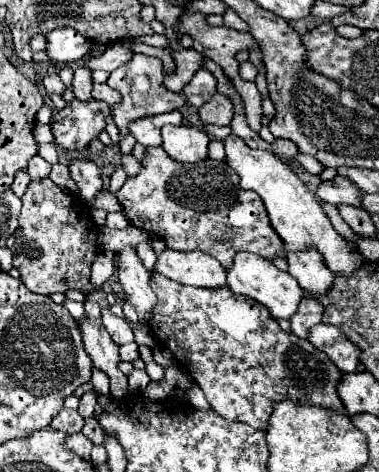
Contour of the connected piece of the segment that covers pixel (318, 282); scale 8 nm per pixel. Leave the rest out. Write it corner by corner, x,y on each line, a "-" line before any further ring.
301,251
301,253
287,253
289,273
299,281
299,287
305,293
327,295
333,285
333,275
325,271
325,263
317,251

